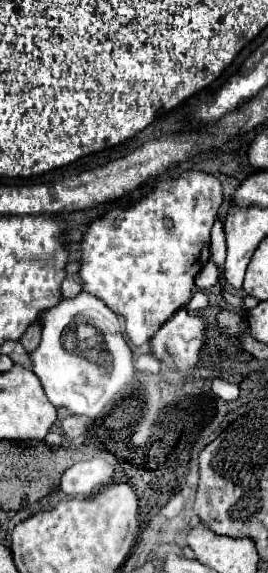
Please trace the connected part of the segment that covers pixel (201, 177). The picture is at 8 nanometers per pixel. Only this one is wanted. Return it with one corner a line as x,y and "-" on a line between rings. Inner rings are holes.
185,171
185,173
177,175
175,179
159,181
159,185
155,185
155,187
149,189
149,191
137,189
137,191
133,193
135,199
131,201
131,205
127,205
127,207
117,205
115,209
107,211
105,215
95,217
95,219
89,223
87,231
83,233
83,241
81,241
81,261
79,261
79,263
81,263
79,277
81,277
83,291
85,291
85,293
91,293
91,295
95,295
95,297
99,297
115,315
119,315
119,317
123,317
125,321
129,321
129,341
131,341
133,345
137,345
137,347
145,345
145,343
157,333
157,329
159,329
177,309
183,309
183,307
189,303
191,291
193,291
193,287
195,287
195,277
197,277
199,271
203,269
203,263
209,261
209,235
211,235
211,227
213,227
213,223
215,223
215,219
217,219
217,211
219,211
219,207
221,207
221,203
223,203
221,189
223,189
223,187
221,187
221,181
219,181
217,177
213,177
213,175
205,173
205,171
-
163,217
173,219
173,231
167,231
167,227
163,225

